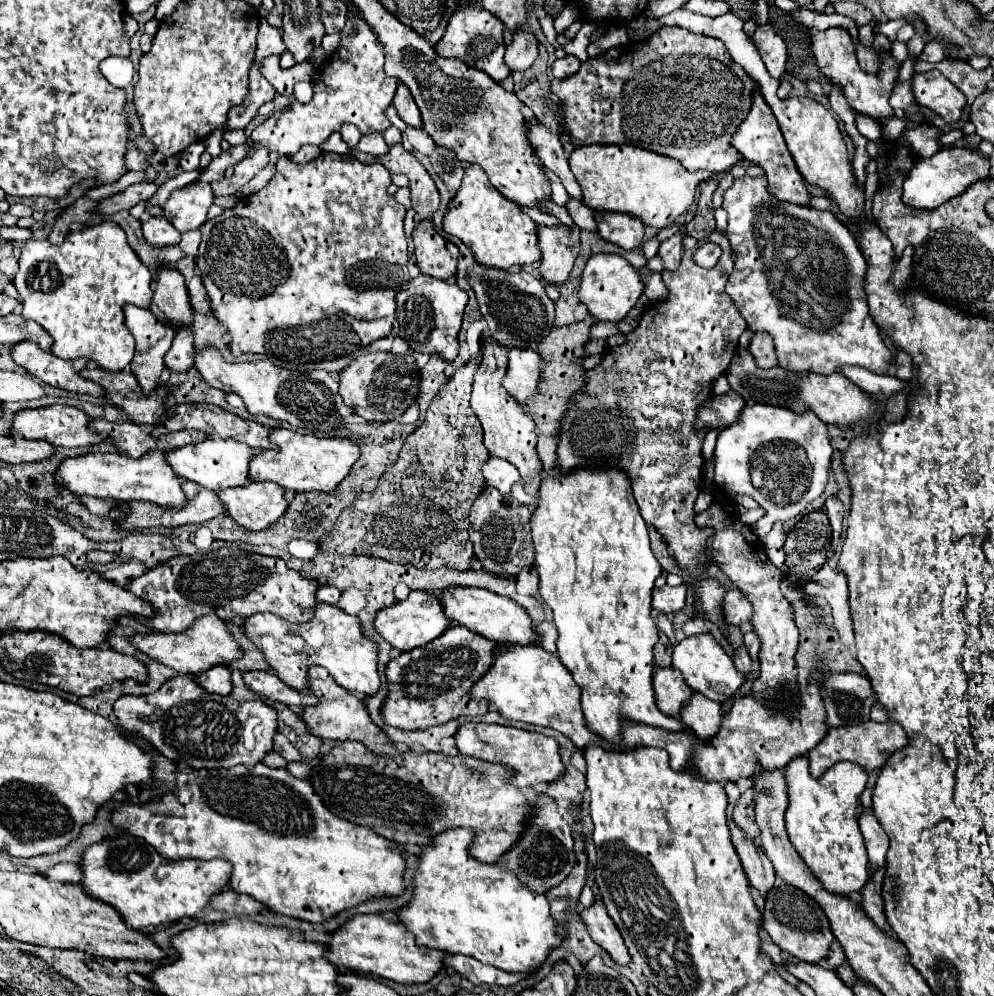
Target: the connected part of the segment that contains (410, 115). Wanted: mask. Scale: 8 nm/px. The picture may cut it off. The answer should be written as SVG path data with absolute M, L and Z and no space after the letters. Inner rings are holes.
M399 83L397 87L397 93L395 93L395 99L393 99L393 105L399 113L399 117L409 125L409 127L421 127L421 113L419 113L419 107L415 105L411 93L407 91L407 87L403 83Z

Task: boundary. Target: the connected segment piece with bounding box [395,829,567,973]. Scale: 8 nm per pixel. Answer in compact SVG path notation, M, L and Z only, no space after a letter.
M449 829L435 837L435 845L423 847L423 853L419 855L419 869L415 873L413 899L395 915L415 935L417 943L425 947L469 955L507 973L525 973L541 967L547 955L565 941L567 929L557 925L551 917L549 901L545 895L539 895L525 887L513 871L477 861L469 853L471 843L471 829Z

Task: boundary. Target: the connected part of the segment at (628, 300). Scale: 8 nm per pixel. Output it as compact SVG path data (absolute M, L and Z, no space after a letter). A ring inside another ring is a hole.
M591 255L591 259L585 265L579 299L589 307L589 313L597 321L619 321L623 319L631 307L637 303L637 299L643 293L643 281L639 273L631 267L631 263L621 255Z

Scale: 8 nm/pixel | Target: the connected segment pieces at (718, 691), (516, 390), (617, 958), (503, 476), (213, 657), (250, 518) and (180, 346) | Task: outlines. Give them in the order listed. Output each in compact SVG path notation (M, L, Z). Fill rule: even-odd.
M711 635L685 637L681 643L677 643L673 649L673 667L681 671L683 679L693 691L703 693L705 697L721 703L727 701L729 697L735 697L739 687L745 683L745 675L739 675L731 657L723 651L723 647Z
M529 347L509 349L509 369L503 379L503 387L525 405L527 397L535 395L541 373L541 357Z
M597 899L597 903L593 907L583 909L581 917L583 917L583 923L587 925L593 941L597 945L601 945L617 965L631 965L631 957L627 953L623 937L621 937L619 929L615 927L613 919L607 915L601 899Z
M491 457L485 465L483 465L483 475L485 475L485 481L487 485L495 487L497 491L501 491L503 495L507 495L513 487L513 483L517 483L521 477L519 477L519 471L509 463L509 461L503 461L499 457Z
M205 615L199 617L193 627L185 633L159 633L153 631L149 635L139 635L135 633L131 643L143 651L145 655L149 655L151 659L161 661L163 665L183 673L183 675L197 675L203 673L215 665L231 665L233 661L243 657L243 649L241 645L235 641L235 637L229 633L227 623L221 621L217 615Z
M247 483L245 487L231 487L219 493L219 499L225 503L227 513L245 529L265 529L271 523L275 523L289 507L285 499L285 489L275 485L275 483Z
M179 327L171 349L165 355L165 365L173 371L187 371L193 365L193 327Z

